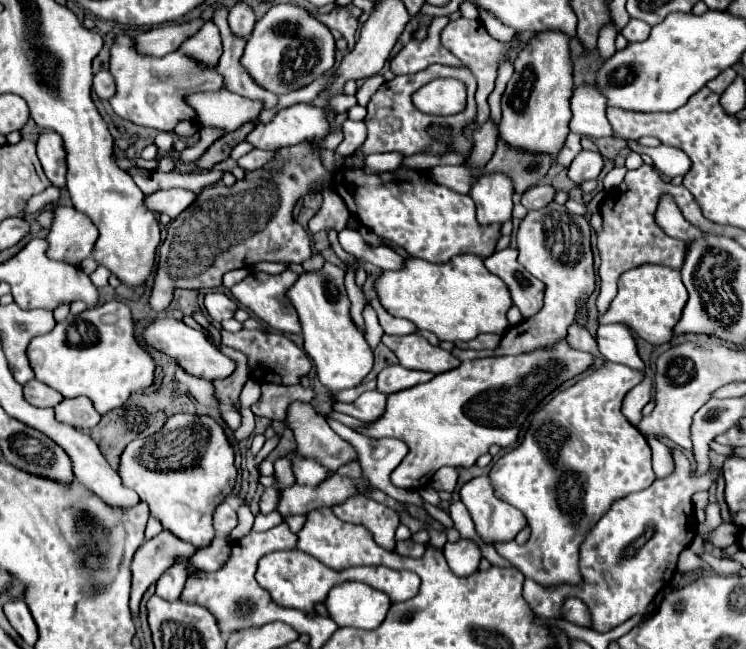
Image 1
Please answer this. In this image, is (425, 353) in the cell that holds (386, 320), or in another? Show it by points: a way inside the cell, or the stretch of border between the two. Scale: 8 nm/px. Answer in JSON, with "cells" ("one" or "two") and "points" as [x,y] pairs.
{"cells":"two","points":[[384,334],[398,336],[416,333]]}

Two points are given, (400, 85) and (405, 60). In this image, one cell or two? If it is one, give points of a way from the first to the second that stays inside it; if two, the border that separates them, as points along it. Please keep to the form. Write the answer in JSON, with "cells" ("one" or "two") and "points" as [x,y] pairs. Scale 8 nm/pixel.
{"cells":"two","points":[[395,75],[409,76],[409,74],[416,74],[433,64],[442,64],[446,67],[455,68],[466,67]]}

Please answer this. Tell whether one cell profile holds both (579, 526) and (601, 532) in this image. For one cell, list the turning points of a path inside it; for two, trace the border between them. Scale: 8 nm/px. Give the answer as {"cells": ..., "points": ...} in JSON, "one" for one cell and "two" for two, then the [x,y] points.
{"cells":"two","points":[[578,583],[581,582],[578,567],[578,547],[582,544],[584,537],[588,535],[589,530],[597,524],[617,500],[638,492]]}

